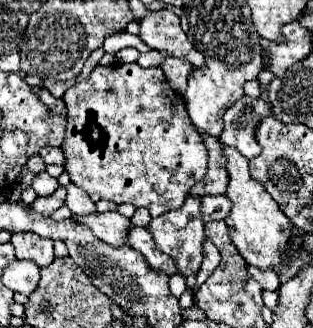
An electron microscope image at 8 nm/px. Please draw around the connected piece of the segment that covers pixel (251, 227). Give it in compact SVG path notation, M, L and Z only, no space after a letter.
M223 147L223 155L227 157L227 173L229 173L229 185L225 191L225 197L233 201L231 213L225 217L229 237L243 255L243 259L249 265L255 265L259 269L267 267L279 267L287 259L287 245L291 239L291 221L283 215L279 205L271 199L271 195L249 175L249 161L233 147Z

